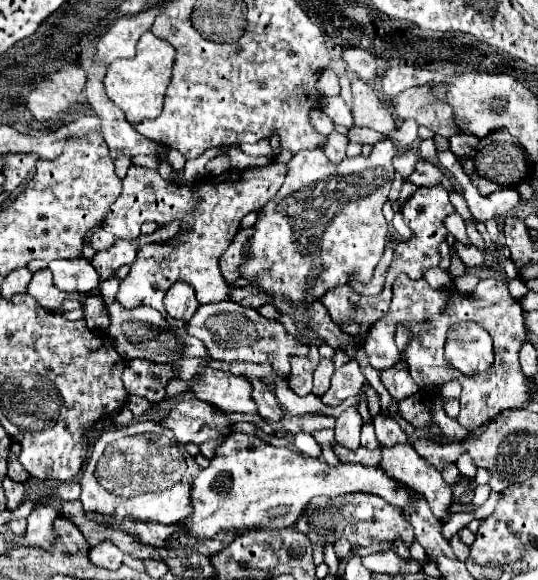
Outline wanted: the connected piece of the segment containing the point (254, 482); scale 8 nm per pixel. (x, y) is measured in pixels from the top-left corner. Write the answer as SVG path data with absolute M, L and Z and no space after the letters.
M232 433L216 447L210 465L194 479L190 491L190 505L194 511L180 521L184 529L178 529L176 535L170 537L178 541L180 549L188 549L198 541L212 539L220 531L244 535L258 529L286 529L294 527L314 497L338 497L360 491L380 495L398 507L412 503L408 489L398 489L398 485L376 467L354 463L334 467L326 461L304 457L292 447L276 447L270 439L260 439L260 435Z

